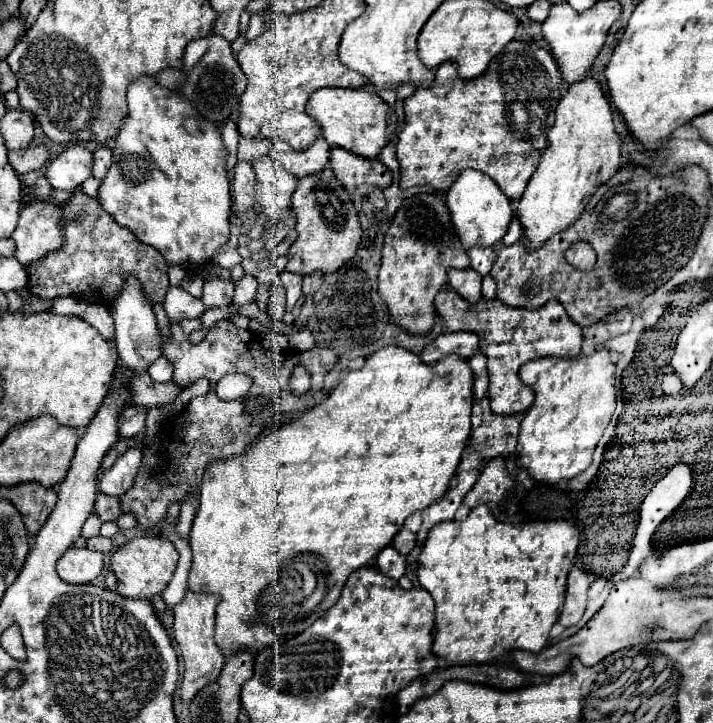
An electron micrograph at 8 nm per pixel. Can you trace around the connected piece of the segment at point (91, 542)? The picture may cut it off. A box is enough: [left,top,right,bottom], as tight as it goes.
[87,535,113,553]

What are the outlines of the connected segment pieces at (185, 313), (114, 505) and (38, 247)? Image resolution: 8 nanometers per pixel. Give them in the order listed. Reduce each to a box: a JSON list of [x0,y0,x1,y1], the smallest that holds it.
[[163,287,205,323],[95,493,123,521],[11,201,61,265]]

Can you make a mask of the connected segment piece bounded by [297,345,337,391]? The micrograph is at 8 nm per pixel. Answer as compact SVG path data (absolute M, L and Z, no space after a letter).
M315 345L311 351L303 353L303 359L297 359L297 361L311 375L311 391L317 391L317 389L323 389L323 377L329 369L333 369L337 355L329 347Z

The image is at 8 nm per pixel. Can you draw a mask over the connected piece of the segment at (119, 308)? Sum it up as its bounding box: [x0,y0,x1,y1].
[111,277,163,373]

